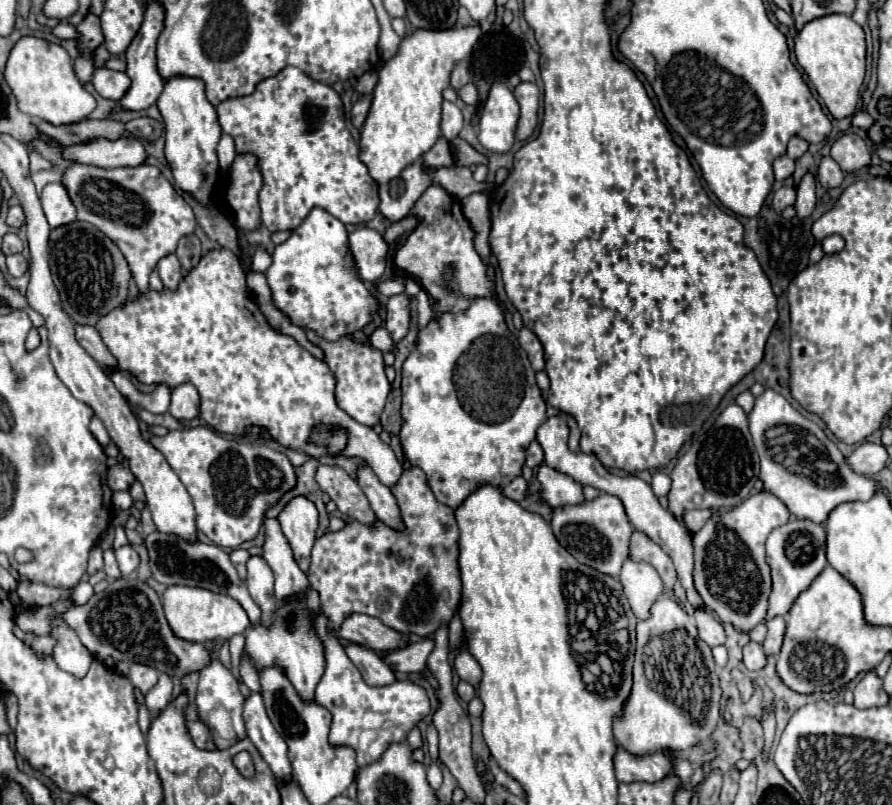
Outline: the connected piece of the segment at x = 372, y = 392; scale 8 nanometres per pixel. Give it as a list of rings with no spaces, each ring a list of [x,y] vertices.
[[[306,329],[306,335],[312,343],[322,347],[322,351],[326,355],[326,365],[336,375],[336,381],[338,381],[336,383],[336,401],[338,401],[338,405],[358,423],[374,427],[380,421],[380,415],[382,415],[384,405],[386,405],[386,397],[390,393],[390,383],[388,383],[386,373],[384,373],[382,353],[370,345],[356,343],[352,337],[342,337],[340,341],[330,343],[330,341],[324,341],[322,337],[318,337],[310,329]]]

